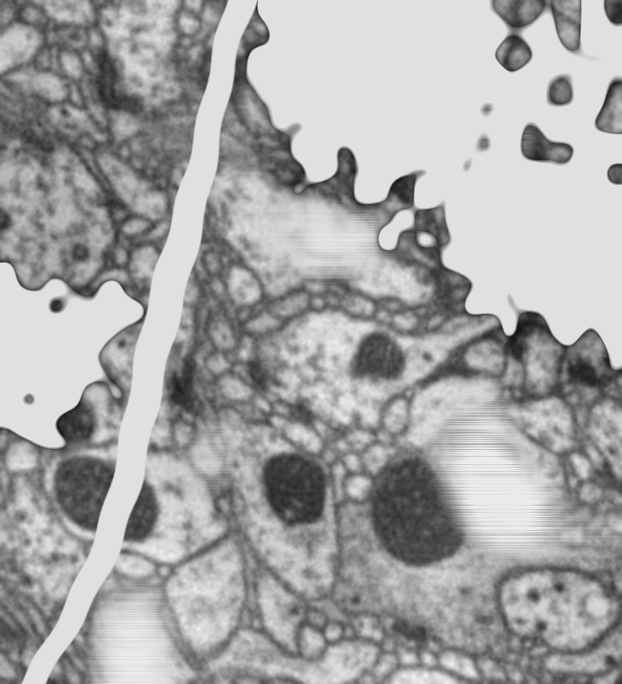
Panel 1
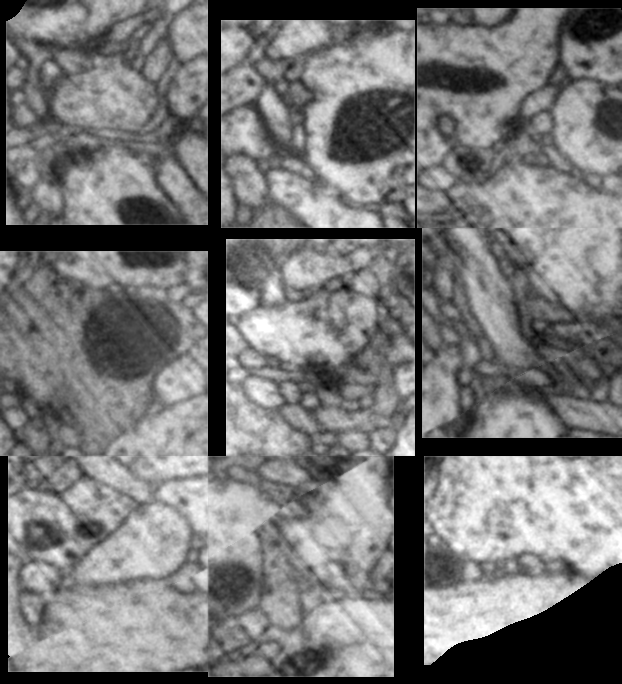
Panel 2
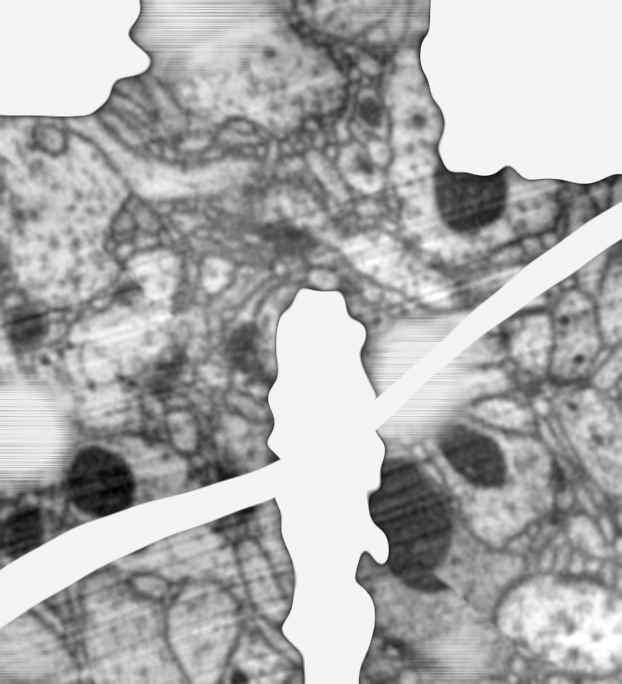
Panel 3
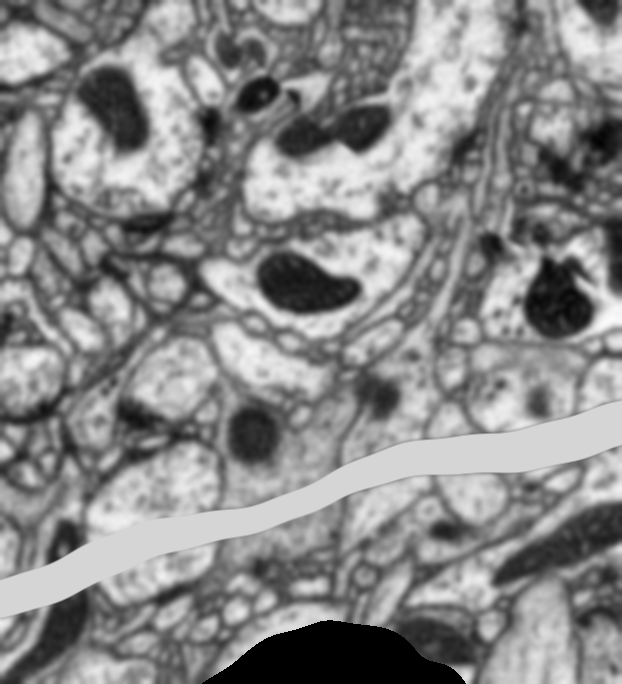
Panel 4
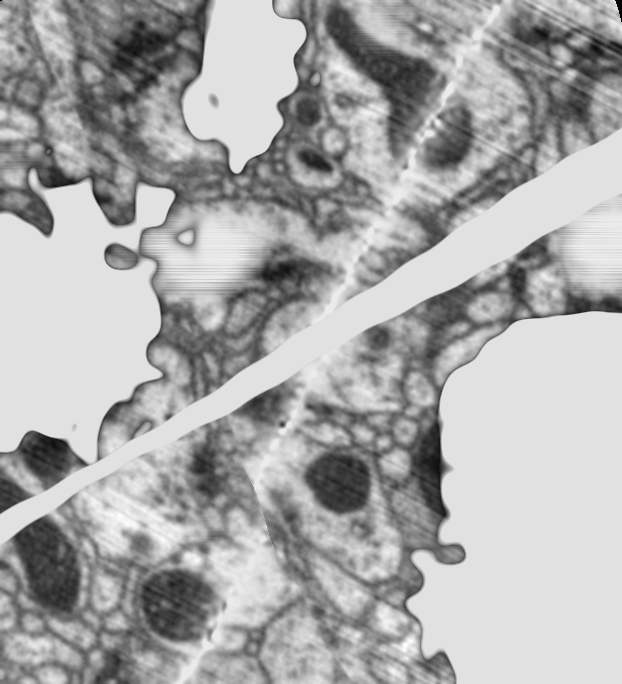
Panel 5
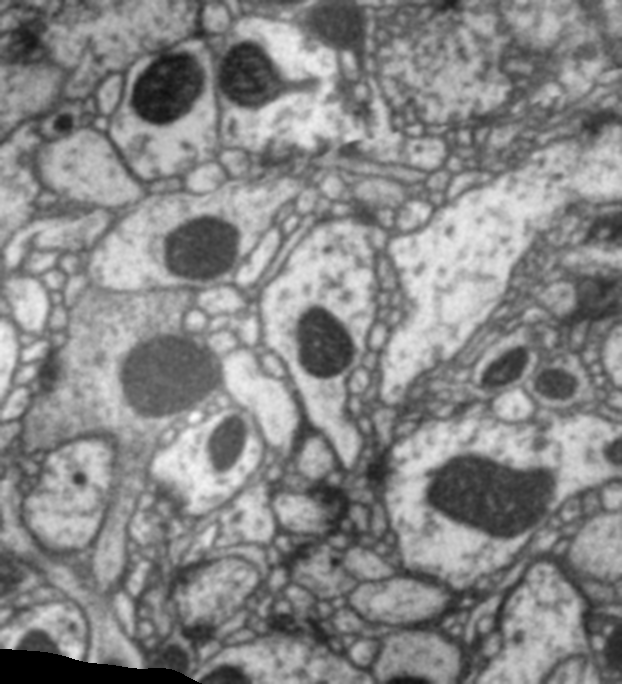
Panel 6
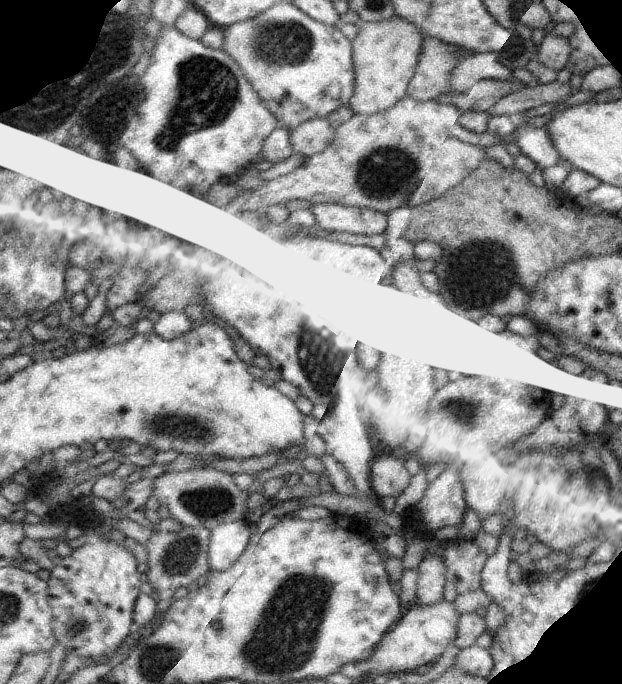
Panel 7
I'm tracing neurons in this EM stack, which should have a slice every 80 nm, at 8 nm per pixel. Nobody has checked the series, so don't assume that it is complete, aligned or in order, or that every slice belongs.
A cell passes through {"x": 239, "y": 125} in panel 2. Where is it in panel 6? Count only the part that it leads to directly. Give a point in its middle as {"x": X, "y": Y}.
{"x": 319, "y": 512}

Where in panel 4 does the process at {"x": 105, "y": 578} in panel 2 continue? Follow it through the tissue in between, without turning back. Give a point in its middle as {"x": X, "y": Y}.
{"x": 477, "y": 494}

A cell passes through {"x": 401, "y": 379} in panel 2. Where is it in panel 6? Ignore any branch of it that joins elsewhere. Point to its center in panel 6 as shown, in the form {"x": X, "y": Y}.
{"x": 415, "y": 213}

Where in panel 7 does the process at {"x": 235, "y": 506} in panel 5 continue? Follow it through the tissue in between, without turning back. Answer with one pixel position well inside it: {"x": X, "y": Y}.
{"x": 310, "y": 137}

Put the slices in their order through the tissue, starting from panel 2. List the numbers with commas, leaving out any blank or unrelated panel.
2, 3, 5, 1, 6, 7, 4

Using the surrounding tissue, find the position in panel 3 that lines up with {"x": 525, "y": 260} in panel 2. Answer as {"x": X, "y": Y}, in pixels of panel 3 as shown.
{"x": 240, "y": 130}

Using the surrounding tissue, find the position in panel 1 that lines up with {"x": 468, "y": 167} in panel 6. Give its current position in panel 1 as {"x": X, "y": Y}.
{"x": 158, "y": 220}

